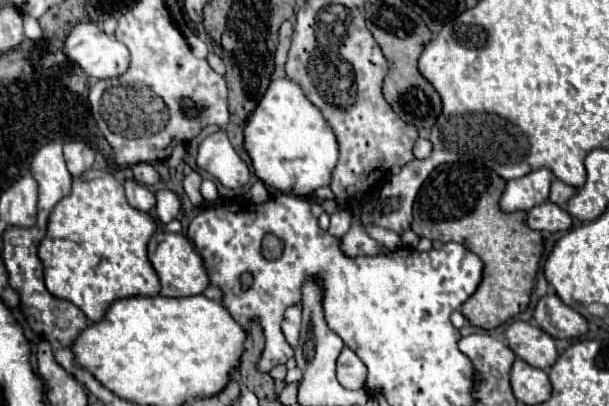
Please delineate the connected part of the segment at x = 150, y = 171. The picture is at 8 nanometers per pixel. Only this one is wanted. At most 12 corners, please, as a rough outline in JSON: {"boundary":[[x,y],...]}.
{"boundary":[[135,164],[133,178],[139,184],[153,186],[159,174],[151,164]]}

